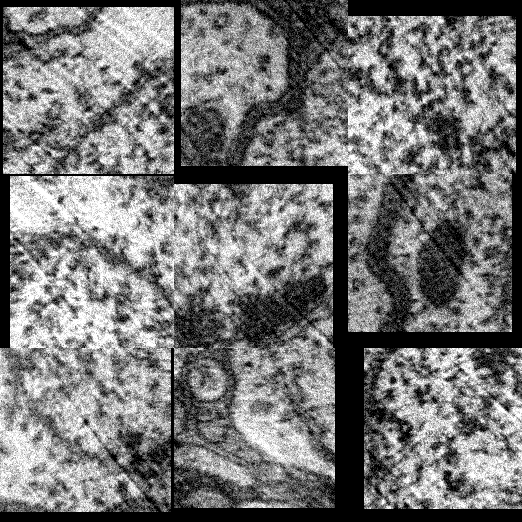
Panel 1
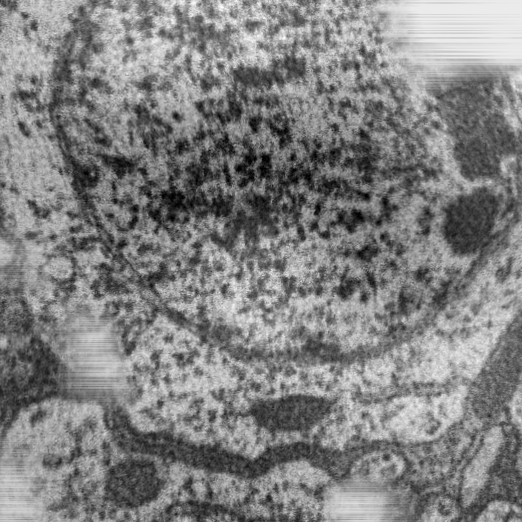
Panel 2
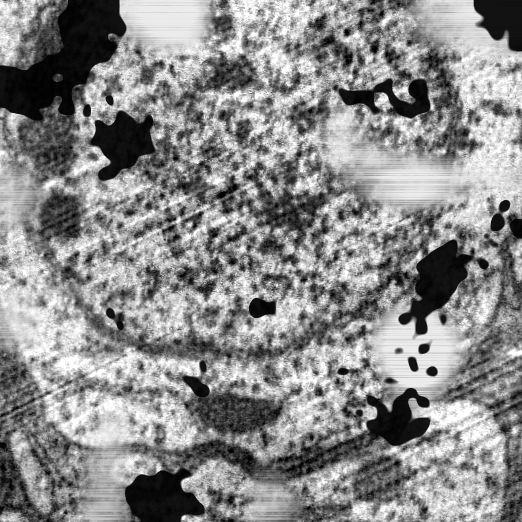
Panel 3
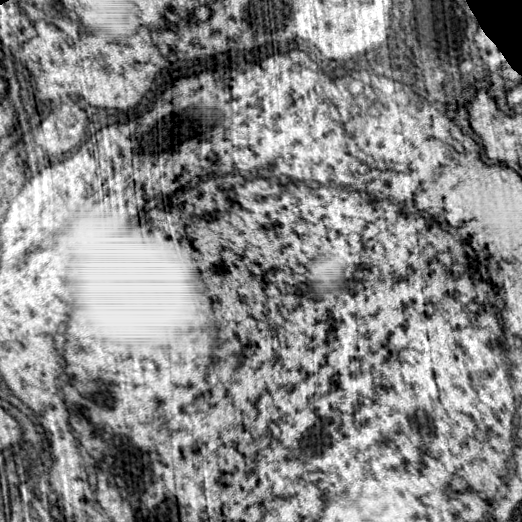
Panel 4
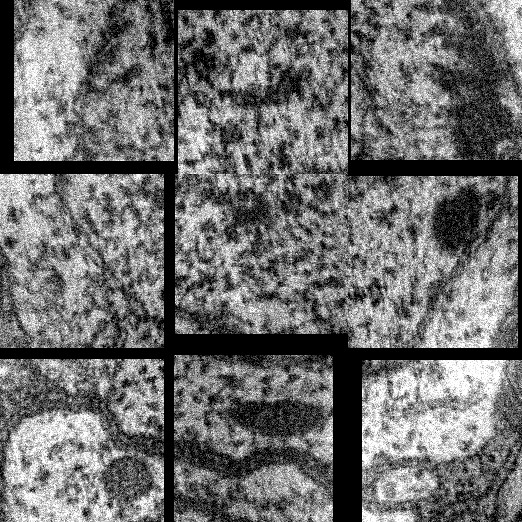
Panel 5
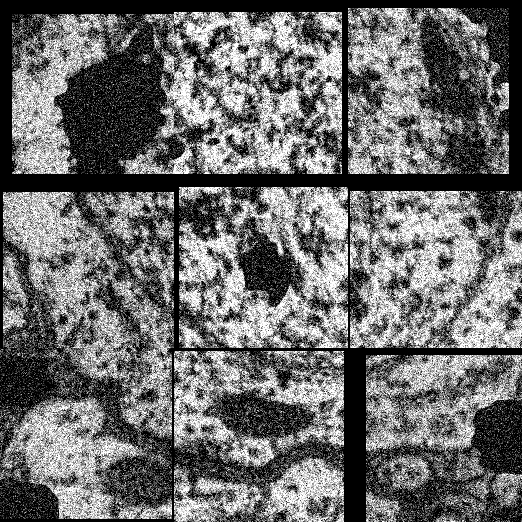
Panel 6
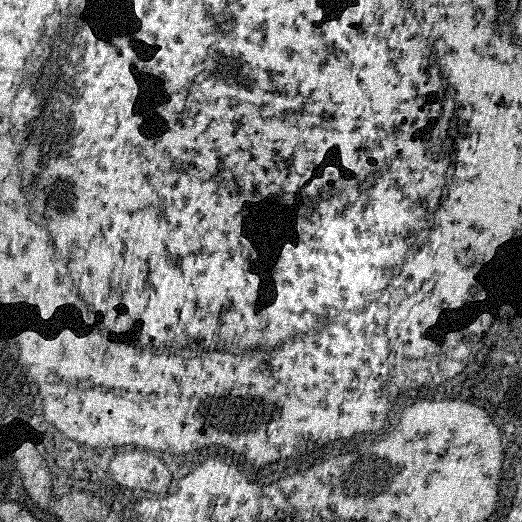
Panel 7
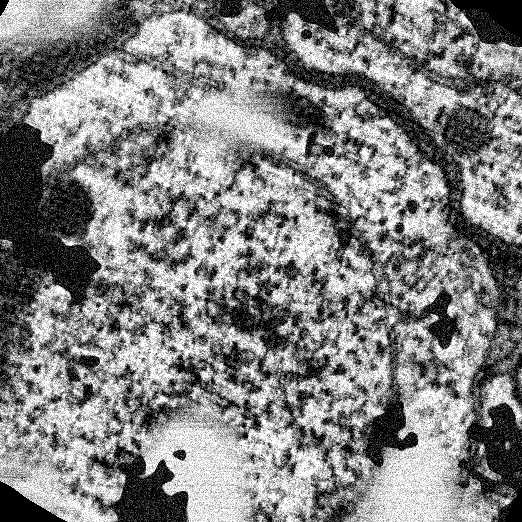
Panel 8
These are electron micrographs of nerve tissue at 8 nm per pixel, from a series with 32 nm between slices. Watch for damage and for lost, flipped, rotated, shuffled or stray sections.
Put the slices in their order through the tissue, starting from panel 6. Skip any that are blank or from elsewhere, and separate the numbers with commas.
6, 1, 4, 7, 3, 5, 2, 8

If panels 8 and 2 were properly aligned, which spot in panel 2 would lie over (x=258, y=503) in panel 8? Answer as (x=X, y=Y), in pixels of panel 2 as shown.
(x=149, y=32)

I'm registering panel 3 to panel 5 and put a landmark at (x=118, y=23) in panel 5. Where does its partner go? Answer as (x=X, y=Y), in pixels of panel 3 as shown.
(x=422, y=33)

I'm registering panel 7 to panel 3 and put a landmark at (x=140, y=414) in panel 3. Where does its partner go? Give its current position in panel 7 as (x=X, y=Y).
(x=139, y=415)

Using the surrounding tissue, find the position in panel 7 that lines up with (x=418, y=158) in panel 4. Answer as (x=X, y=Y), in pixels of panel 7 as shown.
(x=450, y=285)

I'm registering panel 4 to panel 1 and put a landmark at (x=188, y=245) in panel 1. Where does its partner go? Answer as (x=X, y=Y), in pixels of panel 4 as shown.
(x=195, y=431)

